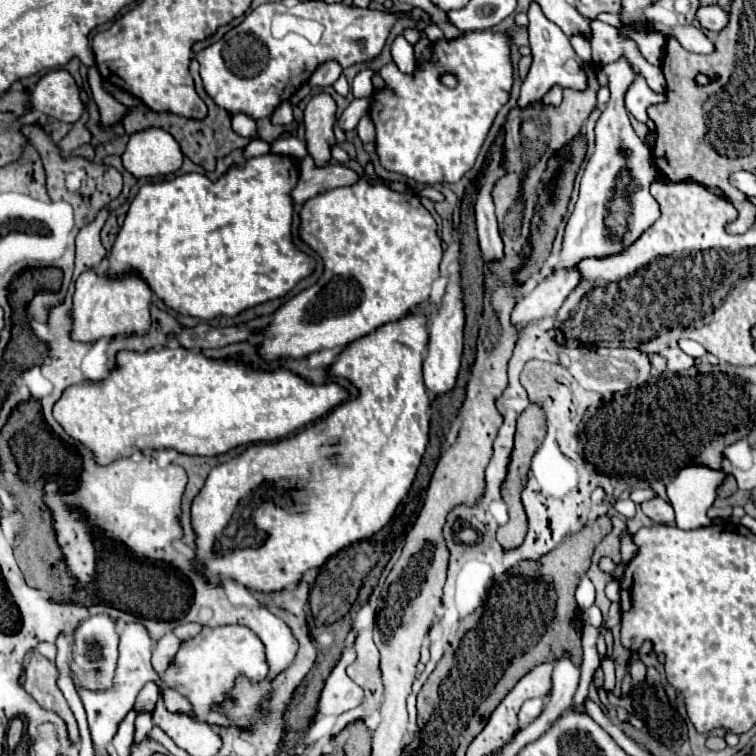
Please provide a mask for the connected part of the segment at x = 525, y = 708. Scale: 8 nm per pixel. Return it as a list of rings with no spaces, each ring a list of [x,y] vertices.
[[[529,699],[529,701],[525,701],[525,703],[521,705],[521,711],[519,711],[519,727],[529,725],[529,723],[541,713],[545,701],[547,701],[547,699]]]

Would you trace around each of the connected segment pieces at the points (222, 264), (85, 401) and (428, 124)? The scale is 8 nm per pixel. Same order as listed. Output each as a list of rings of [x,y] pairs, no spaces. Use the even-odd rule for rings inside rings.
[[[261,155],[261,157],[253,157],[245,163],[243,169],[231,167],[219,181],[211,183],[205,175],[199,173],[189,173],[189,175],[181,175],[175,177],[173,181],[163,181],[163,183],[149,183],[143,185],[139,189],[139,193],[135,195],[135,199],[129,205],[127,217],[123,221],[123,227],[115,239],[115,245],[109,253],[109,265],[107,265],[107,273],[131,273],[131,269],[135,269],[135,273],[139,273],[139,277],[143,277],[143,281],[147,281],[147,285],[151,285],[153,295],[157,295],[167,307],[171,307],[173,311],[181,313],[181,315],[189,315],[189,317],[201,317],[201,319],[215,319],[221,315],[227,317],[235,317],[241,311],[255,307],[259,303],[277,299],[287,295],[303,277],[311,275],[311,271],[315,269],[315,261],[309,259],[305,253],[301,253],[293,243],[291,243],[291,213],[293,213],[293,201],[289,199],[291,189],[297,185],[299,181],[299,165],[295,163],[293,157],[289,155]]]
[[[163,347],[153,353],[119,351],[115,367],[105,379],[67,387],[53,405],[53,417],[71,439],[83,443],[93,453],[97,465],[107,465],[107,461],[115,461],[115,457],[131,457],[131,453],[143,449],[173,449],[181,455],[215,457],[247,443],[283,439],[325,415],[339,405],[345,395],[345,389],[337,383],[311,385],[285,369],[275,373],[253,371],[243,363],[207,359],[201,351]]]
[[[467,31],[457,39],[441,39],[433,43],[433,61],[417,67],[413,75],[403,75],[395,63],[389,63],[381,69],[381,77],[387,83],[387,91],[373,95],[373,105],[369,111],[377,129],[375,143],[381,165],[387,171],[399,173],[417,183],[455,183],[473,167],[497,111],[509,99],[513,69],[509,63],[507,35],[493,31]],[[443,73],[457,75],[459,83],[455,89],[439,83],[439,75]]]

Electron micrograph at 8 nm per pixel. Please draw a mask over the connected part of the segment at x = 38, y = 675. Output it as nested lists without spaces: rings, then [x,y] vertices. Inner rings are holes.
[[[39,653],[31,655],[31,661],[27,663],[25,671],[25,691],[31,693],[31,697],[43,707],[59,713],[63,721],[67,721],[67,739],[71,745],[79,743],[79,733],[77,733],[77,723],[73,717],[71,707],[67,705],[63,693],[57,687],[57,671],[55,665],[49,663],[45,657]]]

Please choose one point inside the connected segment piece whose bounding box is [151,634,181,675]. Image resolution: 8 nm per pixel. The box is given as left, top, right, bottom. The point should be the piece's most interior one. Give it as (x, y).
(167, 646)

